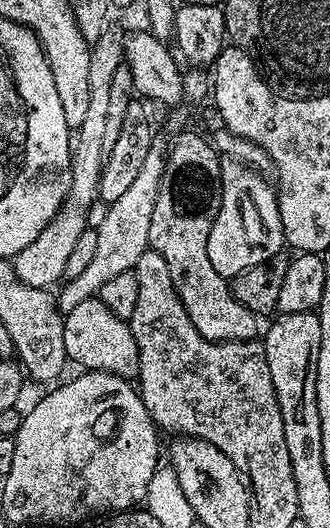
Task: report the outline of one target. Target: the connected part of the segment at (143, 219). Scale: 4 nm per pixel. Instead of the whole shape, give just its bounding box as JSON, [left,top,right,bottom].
[57,136,168,314]

